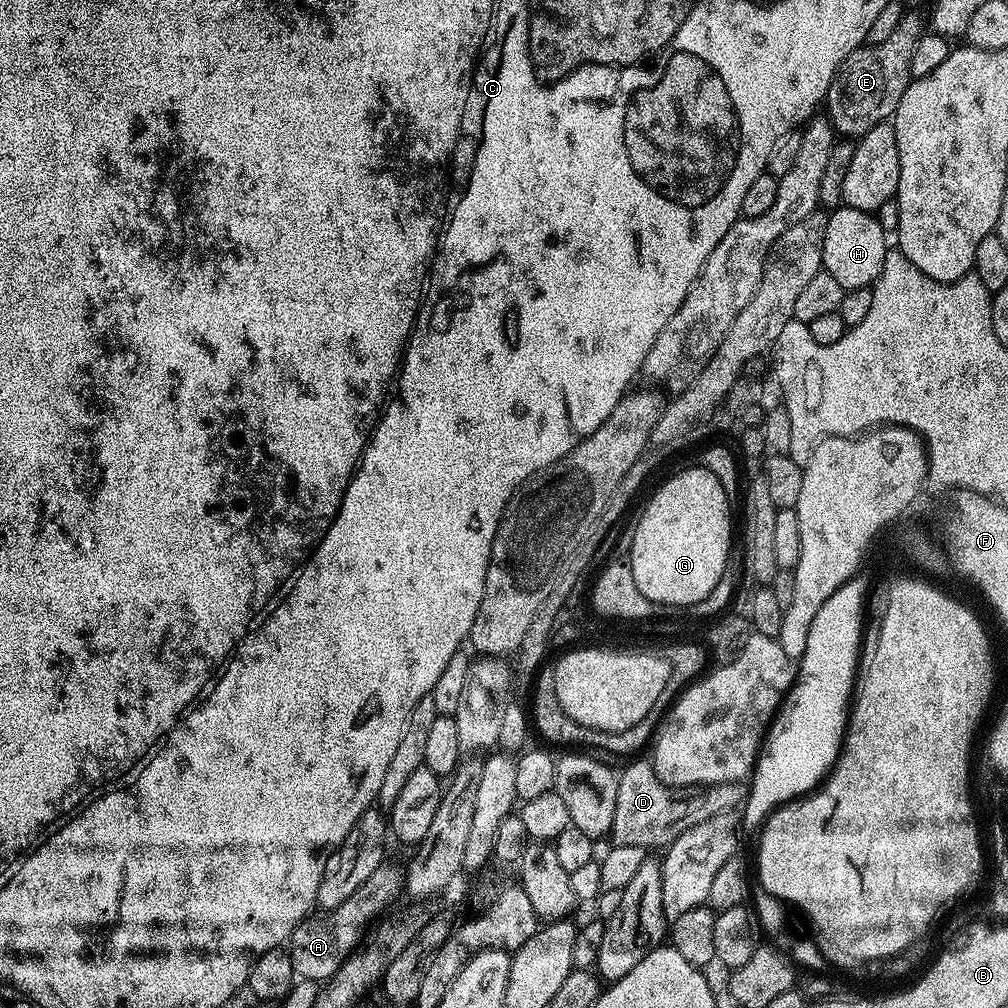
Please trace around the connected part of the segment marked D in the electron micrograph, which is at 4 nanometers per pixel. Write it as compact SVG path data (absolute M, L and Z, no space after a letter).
M647 759L628 764L618 776L618 798L614 806L614 820L610 831L613 845L663 849L673 844L686 827L684 808L672 801L669 785L663 784Z

